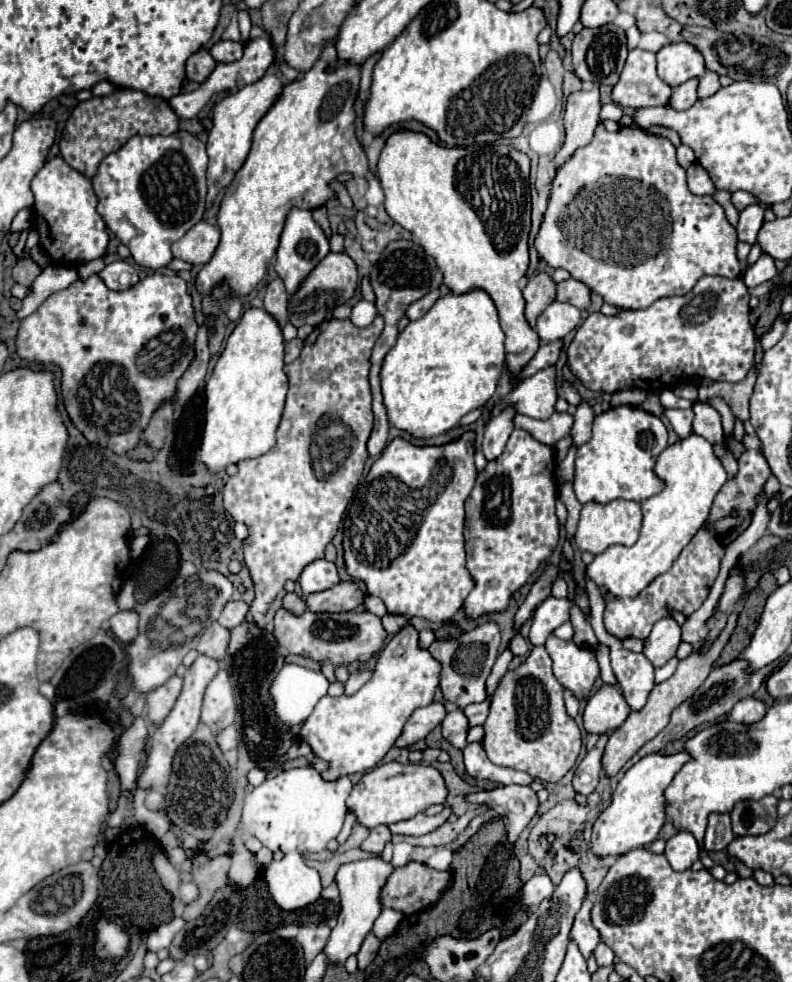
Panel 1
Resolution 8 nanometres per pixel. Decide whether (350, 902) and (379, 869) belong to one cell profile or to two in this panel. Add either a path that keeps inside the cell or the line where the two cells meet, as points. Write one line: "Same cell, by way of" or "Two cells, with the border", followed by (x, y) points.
Same cell, by way of (366, 884)

